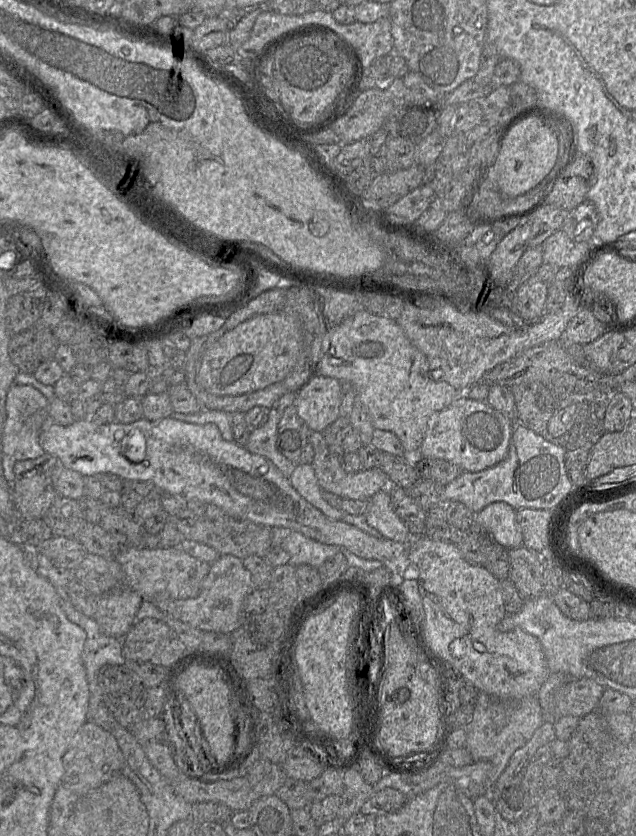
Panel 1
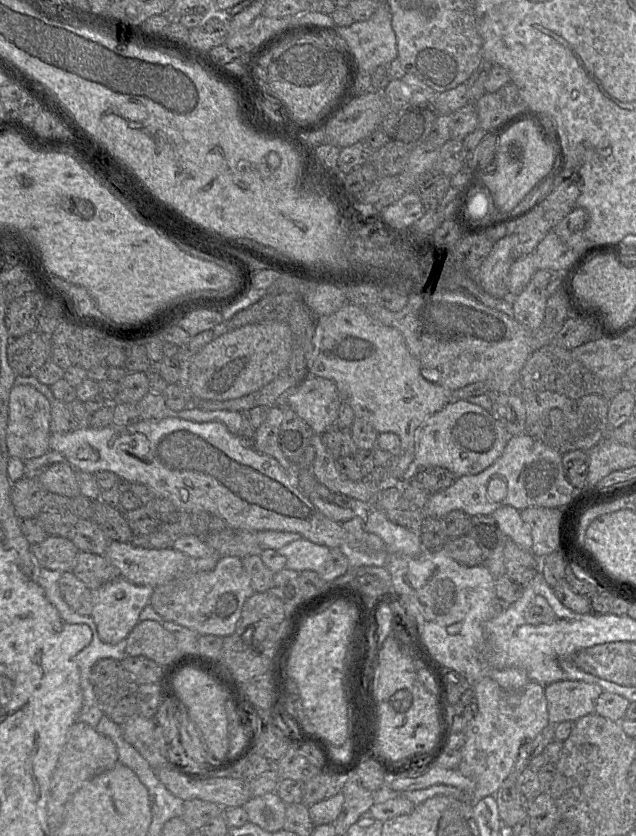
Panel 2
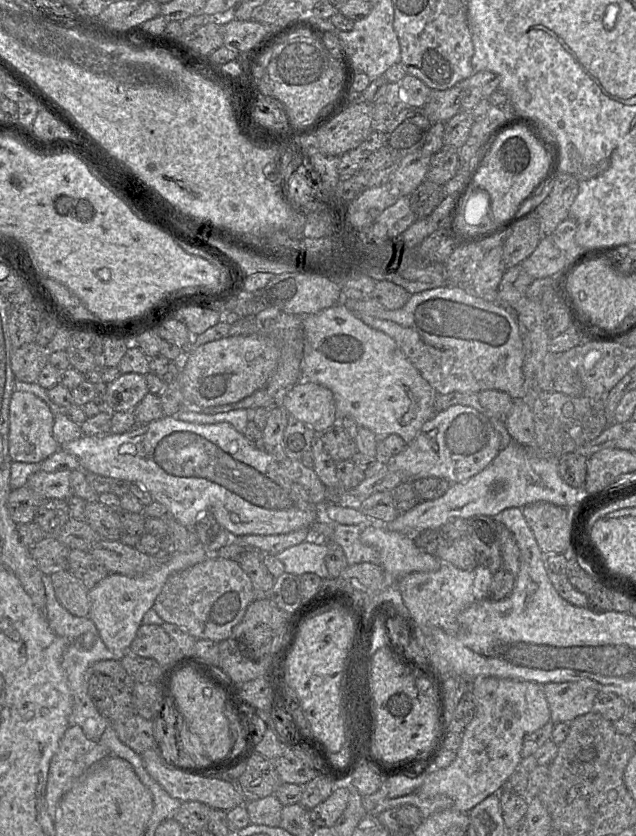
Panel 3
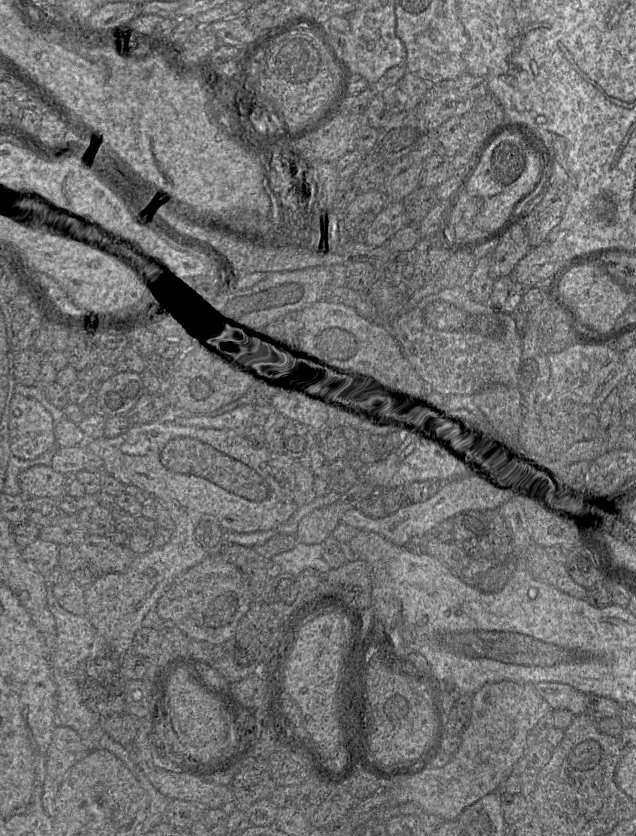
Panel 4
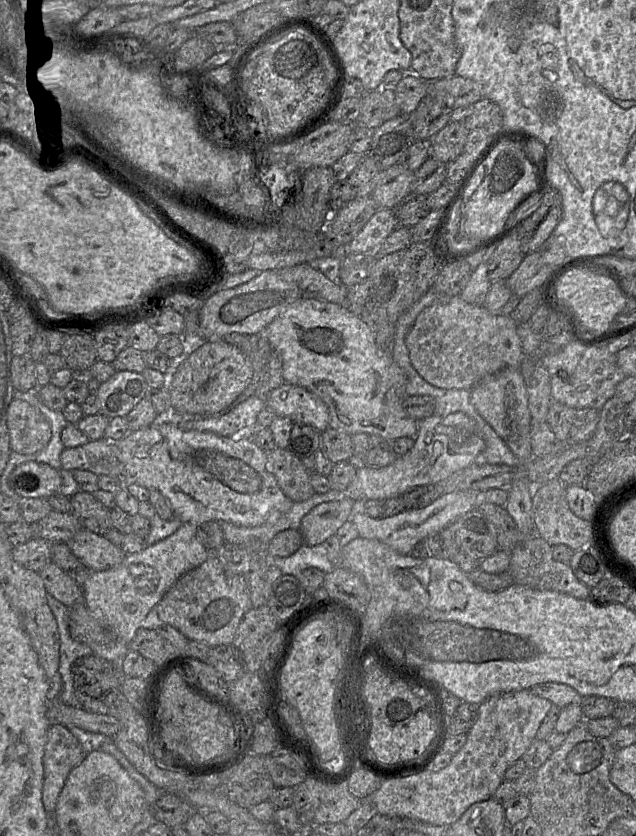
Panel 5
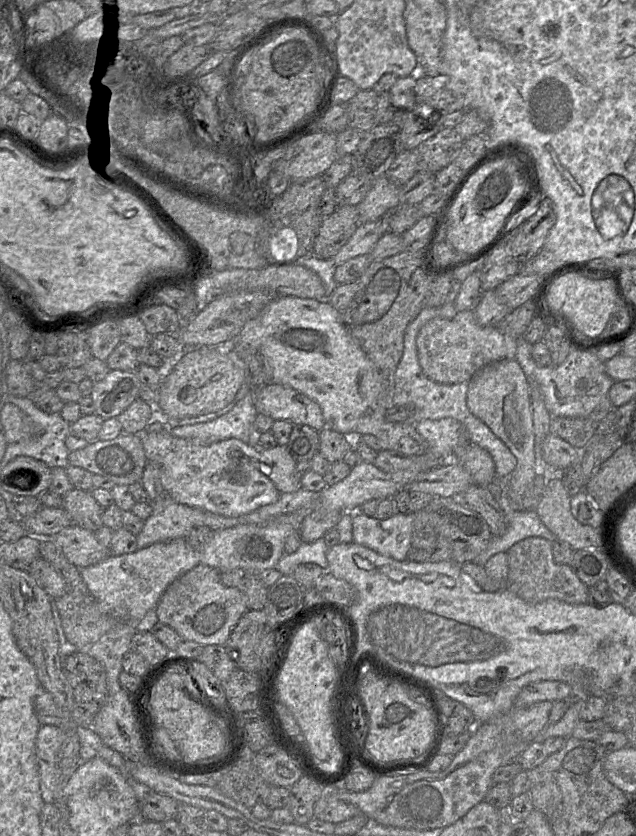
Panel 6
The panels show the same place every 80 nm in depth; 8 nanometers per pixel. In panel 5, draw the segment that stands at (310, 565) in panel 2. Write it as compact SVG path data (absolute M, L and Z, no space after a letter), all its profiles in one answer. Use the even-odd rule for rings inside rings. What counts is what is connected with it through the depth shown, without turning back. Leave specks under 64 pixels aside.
M303 544L294 554L289 557L271 557L269 565L275 565L283 574L299 576L303 570L315 567L325 574L335 567L327 557L327 550L323 544L308 546Z

